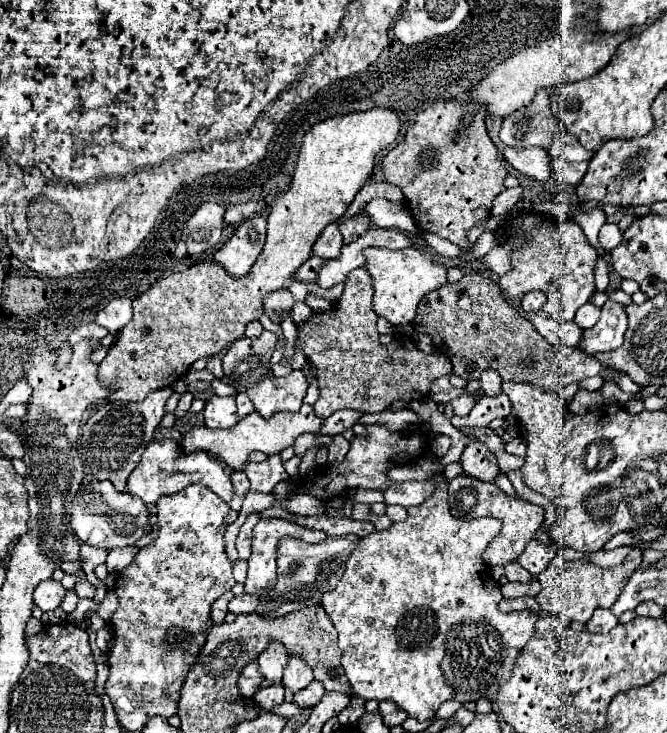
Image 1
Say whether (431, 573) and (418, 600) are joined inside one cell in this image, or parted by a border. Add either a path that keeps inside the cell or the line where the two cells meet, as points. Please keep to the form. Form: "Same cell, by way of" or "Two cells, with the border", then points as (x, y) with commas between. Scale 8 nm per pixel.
Same cell, by way of (419, 586)

